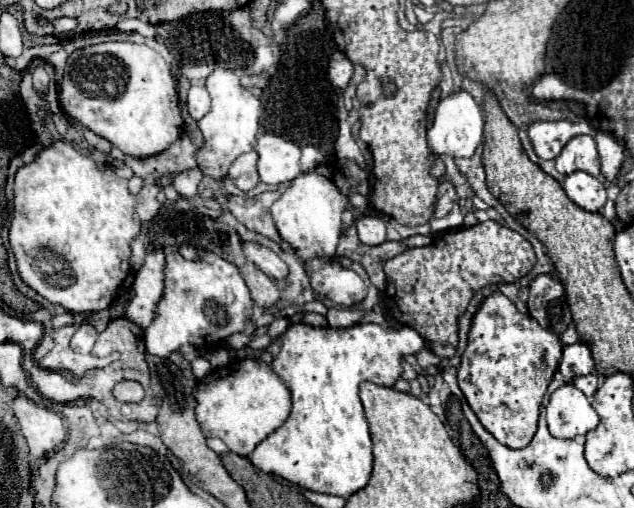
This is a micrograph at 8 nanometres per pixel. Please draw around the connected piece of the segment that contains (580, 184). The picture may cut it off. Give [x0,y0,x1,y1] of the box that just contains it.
[563,172,607,212]

